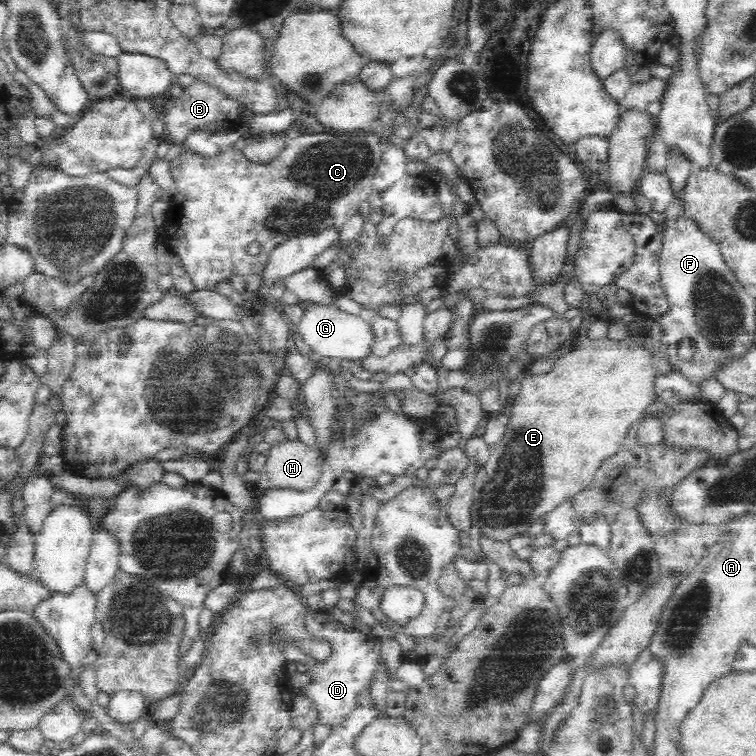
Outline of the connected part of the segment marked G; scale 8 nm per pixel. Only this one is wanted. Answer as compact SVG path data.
M311 303L297 324L298 335L310 346L310 350L325 360L362 360L372 354L375 336L371 324L364 322L359 316L344 313L338 307Z

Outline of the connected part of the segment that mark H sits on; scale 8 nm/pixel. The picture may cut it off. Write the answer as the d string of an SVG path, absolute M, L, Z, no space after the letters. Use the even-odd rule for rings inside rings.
M300 440L271 447L266 456L267 462L255 485L265 492L271 489L305 492L316 486L322 476L319 455Z

